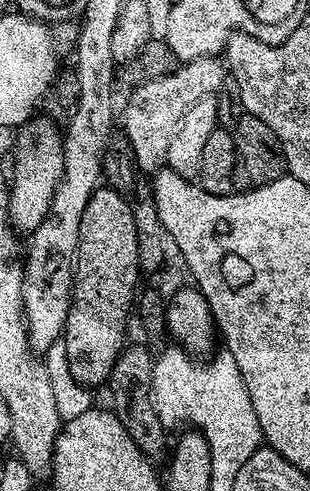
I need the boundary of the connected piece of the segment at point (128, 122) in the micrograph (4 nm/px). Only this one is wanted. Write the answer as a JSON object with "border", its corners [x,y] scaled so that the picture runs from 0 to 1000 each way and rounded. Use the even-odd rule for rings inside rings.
{"border":[[[700,114],[629,118],[587,128],[581,136],[574,147],[558,143],[506,163],[439,173],[403,212],[403,230],[394,236],[387,230],[384,253],[403,259],[429,332],[458,352],[503,352],[535,332],[532,299],[545,293],[552,265],[565,265],[577,240],[590,240],[590,232],[603,232],[658,196],[684,198],[732,153],[729,132]]]}

